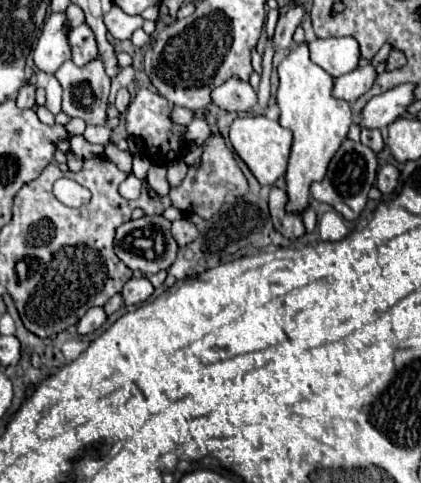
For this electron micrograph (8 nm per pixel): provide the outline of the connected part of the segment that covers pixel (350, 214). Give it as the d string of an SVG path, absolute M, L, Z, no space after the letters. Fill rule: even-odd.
M344 140L340 150L330 160L330 166L328 166L328 172L326 172L324 180L322 182L314 182L310 186L310 194L312 194L314 200L330 204L346 220L356 220L358 214L366 206L368 192L370 192L370 188L372 188L372 184L376 180L376 170L378 170L378 158L368 146L362 146L360 142Z

